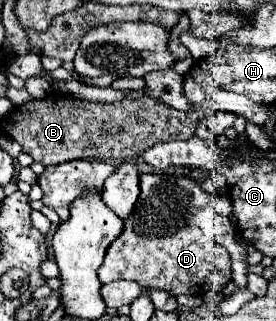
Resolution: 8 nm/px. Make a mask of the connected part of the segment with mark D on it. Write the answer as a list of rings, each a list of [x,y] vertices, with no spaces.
[[[142,174],[138,202],[134,204],[132,214],[124,220],[122,234],[106,250],[98,270],[100,282],[134,280],[148,288],[170,290],[174,296],[200,296],[212,290],[222,290],[232,279],[238,287],[246,288],[248,271],[244,262],[247,252],[236,243],[237,230],[228,216],[209,211],[209,218],[204,218],[204,210],[200,209],[210,202],[212,196],[206,194],[196,180],[184,176]]]

